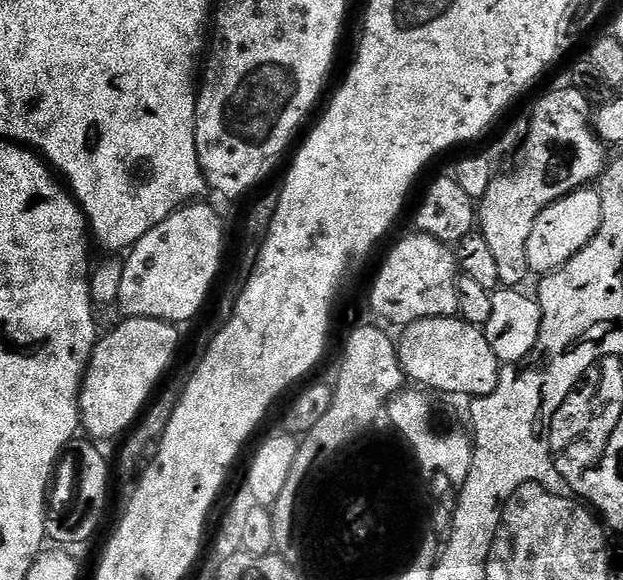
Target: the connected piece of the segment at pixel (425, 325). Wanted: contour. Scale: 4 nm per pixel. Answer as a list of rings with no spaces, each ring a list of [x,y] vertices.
[[[425,317],[401,330],[402,338],[397,338],[398,361],[402,371],[415,386],[436,392],[459,392],[470,398],[483,397],[498,385],[500,362],[492,351],[485,332],[477,325],[470,325],[457,317]]]

